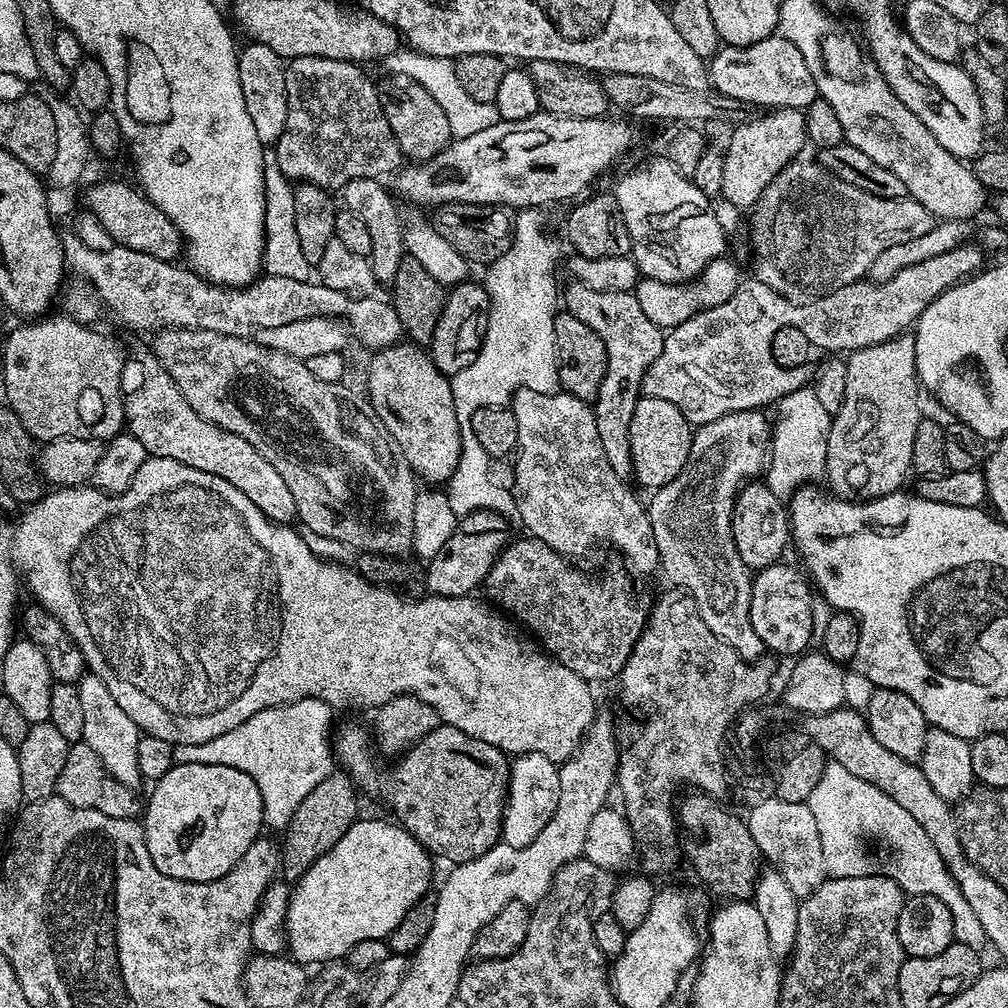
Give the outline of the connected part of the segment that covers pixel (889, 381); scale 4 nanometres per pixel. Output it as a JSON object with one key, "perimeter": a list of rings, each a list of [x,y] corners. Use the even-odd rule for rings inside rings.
{"perimeter":[[[906,331],[877,344],[857,348],[847,357],[846,363],[848,369],[844,387],[844,406],[832,420],[832,428],[829,430],[825,473],[829,484],[827,487],[840,499],[863,502],[901,491],[905,487],[904,479],[912,472],[914,434],[918,430],[918,422],[922,419],[922,412],[920,412],[922,389],[916,379],[916,337],[911,331]],[[880,404],[892,404],[888,408],[890,419],[896,420],[900,416],[900,436],[892,436],[887,440],[883,430],[880,429],[879,422],[872,420]]]}

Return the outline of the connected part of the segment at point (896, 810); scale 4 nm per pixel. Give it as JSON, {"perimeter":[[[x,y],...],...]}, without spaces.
{"perimeter":[[[829,762],[806,803],[818,825],[818,838],[822,838],[824,870],[829,877],[854,878],[869,875],[864,839],[869,836],[872,840],[881,840],[892,851],[891,871],[904,893],[908,896],[933,896],[945,904],[954,922],[955,943],[970,946],[970,950],[979,953],[989,947],[982,922],[978,922],[970,902],[962,898],[962,890],[958,890],[958,882],[954,882],[946,862],[942,862],[938,850],[934,850],[934,842],[926,838],[926,830],[922,830],[920,823],[907,810],[902,810],[902,806],[898,806],[890,794],[882,794],[878,786],[870,786],[870,782],[850,774],[846,766]]]}

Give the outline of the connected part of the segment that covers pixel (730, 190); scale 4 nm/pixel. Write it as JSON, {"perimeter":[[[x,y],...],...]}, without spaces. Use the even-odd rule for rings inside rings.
{"perimeter":[[[773,108],[756,115],[760,116],[733,127],[730,142],[723,149],[720,196],[728,199],[734,207],[745,210],[756,207],[766,186],[770,186],[770,182],[774,182],[781,170],[801,155],[800,147],[806,144],[804,114],[801,109]]]}

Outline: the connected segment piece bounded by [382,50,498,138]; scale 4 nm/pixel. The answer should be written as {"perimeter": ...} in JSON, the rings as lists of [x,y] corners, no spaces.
{"perimeter":[[[398,50],[394,54],[384,57],[383,67],[386,66],[396,76],[406,76],[408,79],[418,82],[446,110],[446,118],[450,122],[450,130],[453,137],[469,136],[478,134],[478,130],[486,130],[486,126],[494,126],[498,119],[496,115],[496,105],[486,102],[474,102],[466,90],[456,81],[456,66],[449,57],[446,56],[423,56],[420,52],[411,50]]]}

